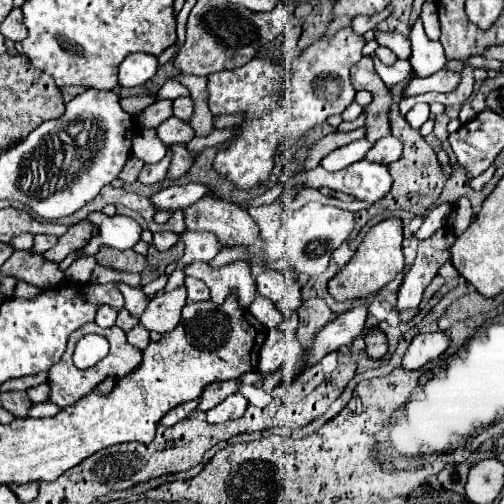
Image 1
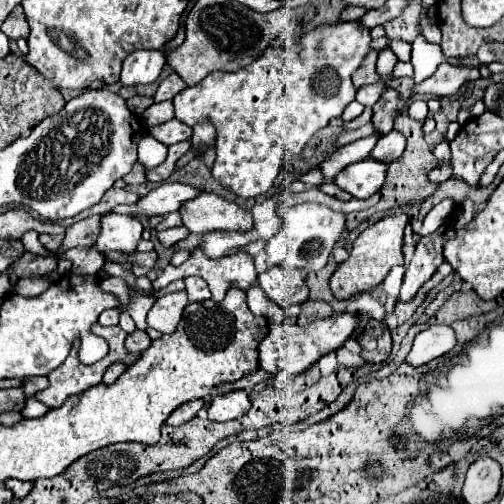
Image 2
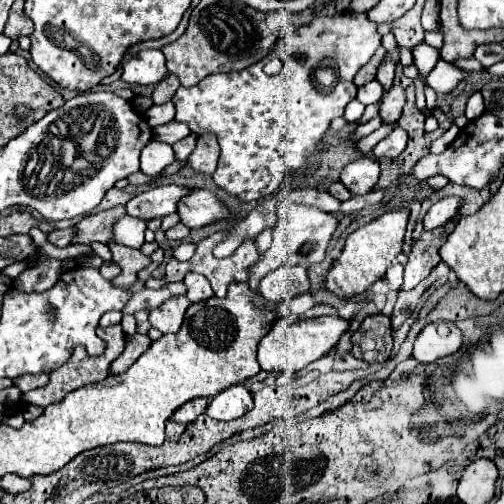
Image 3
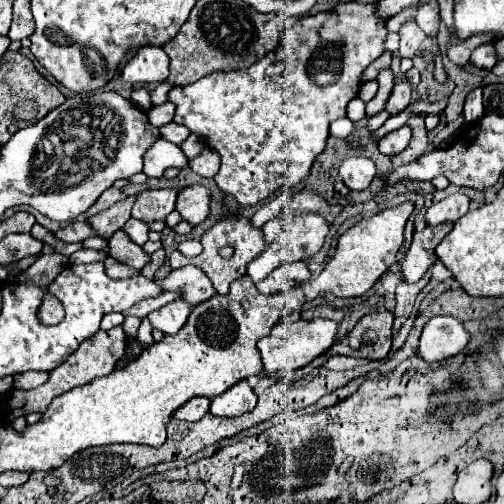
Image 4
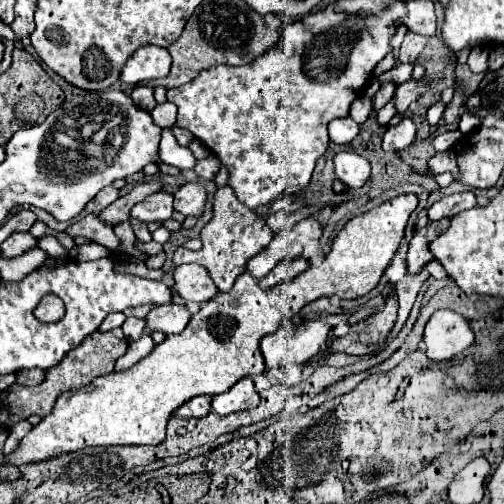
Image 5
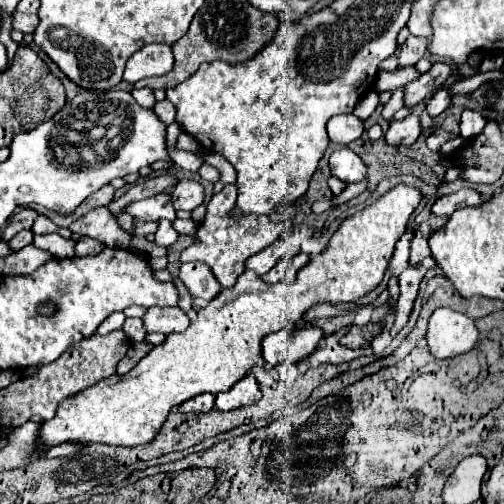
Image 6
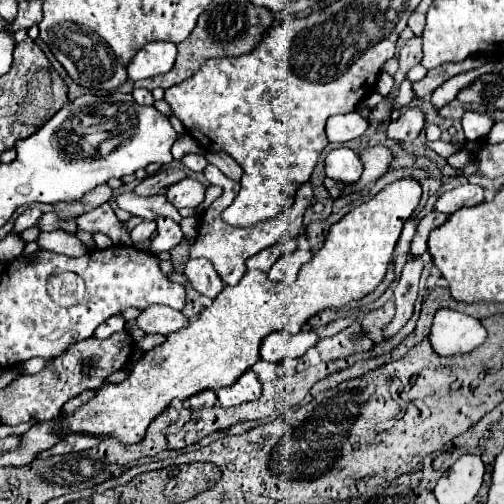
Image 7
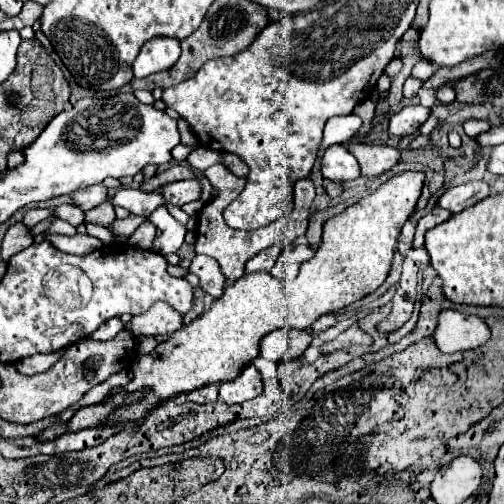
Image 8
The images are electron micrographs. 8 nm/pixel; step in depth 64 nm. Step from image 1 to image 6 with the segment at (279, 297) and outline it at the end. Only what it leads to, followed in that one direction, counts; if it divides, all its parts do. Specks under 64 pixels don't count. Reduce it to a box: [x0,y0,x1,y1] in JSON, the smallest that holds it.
[262,254,310,284]

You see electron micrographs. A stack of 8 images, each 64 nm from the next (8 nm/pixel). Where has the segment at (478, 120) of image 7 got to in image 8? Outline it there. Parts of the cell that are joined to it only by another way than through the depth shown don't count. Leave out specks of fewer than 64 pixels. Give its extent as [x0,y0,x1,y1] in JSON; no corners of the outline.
[464,118,490,138]

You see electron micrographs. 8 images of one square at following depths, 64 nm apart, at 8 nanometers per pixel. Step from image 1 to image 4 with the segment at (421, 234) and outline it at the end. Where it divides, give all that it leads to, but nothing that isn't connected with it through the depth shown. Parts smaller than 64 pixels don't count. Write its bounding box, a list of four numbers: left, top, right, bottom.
[424,194,470,226]

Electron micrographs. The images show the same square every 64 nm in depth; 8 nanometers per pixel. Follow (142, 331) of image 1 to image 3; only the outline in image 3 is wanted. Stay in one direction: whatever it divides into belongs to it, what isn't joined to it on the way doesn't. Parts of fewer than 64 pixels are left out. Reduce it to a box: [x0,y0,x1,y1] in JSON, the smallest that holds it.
[110,334,150,374]

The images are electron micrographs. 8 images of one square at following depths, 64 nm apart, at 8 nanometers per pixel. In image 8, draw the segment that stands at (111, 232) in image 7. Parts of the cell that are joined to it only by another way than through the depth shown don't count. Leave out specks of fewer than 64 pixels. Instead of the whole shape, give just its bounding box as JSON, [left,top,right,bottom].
[84,202,116,228]

